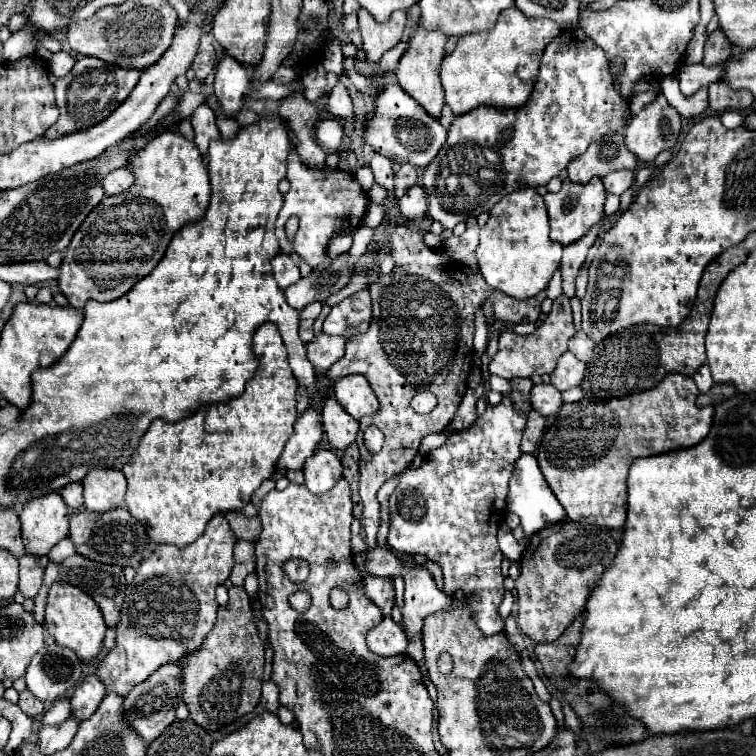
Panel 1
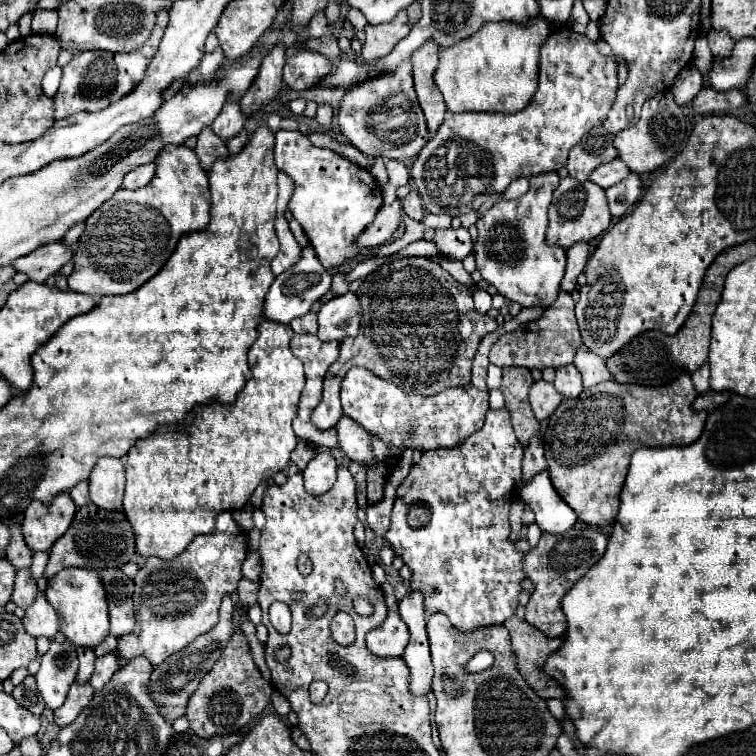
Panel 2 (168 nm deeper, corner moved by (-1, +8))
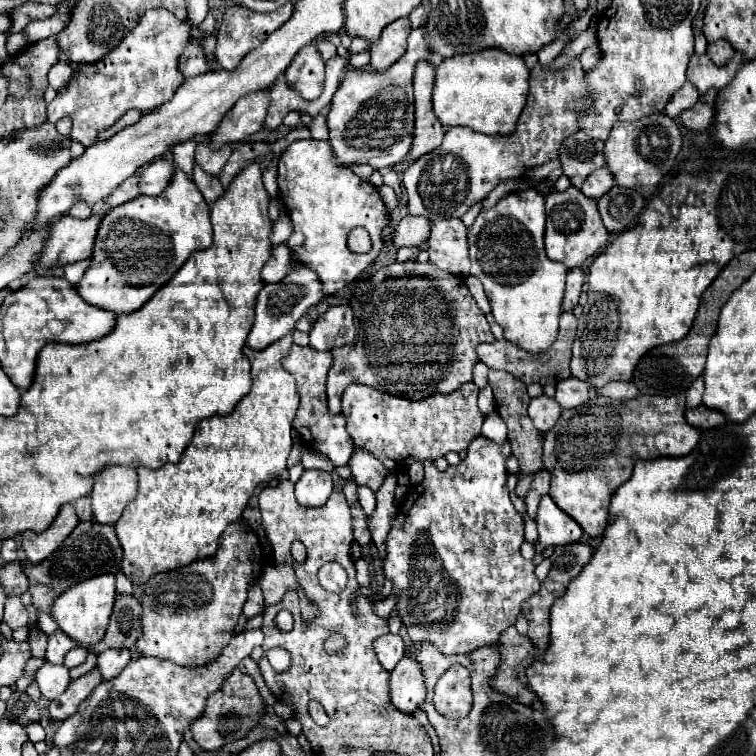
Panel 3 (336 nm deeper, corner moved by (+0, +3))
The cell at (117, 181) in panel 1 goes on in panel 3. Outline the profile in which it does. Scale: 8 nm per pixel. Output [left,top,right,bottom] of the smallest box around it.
[140,158,174,196]

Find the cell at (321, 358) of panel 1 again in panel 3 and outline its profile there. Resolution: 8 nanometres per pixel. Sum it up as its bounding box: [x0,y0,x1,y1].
[282,346,354,466]

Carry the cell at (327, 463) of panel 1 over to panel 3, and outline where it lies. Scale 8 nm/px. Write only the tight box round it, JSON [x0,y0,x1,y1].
[296,470,332,506]

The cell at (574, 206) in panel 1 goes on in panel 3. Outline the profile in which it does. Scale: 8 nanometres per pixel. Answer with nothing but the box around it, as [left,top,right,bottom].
[544,186,610,270]

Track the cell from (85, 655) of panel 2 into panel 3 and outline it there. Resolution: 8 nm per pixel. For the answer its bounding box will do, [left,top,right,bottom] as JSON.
[64,646,88,670]

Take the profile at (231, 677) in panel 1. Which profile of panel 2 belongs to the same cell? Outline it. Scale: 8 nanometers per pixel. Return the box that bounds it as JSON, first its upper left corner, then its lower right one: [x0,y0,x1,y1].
[187,601,273,737]

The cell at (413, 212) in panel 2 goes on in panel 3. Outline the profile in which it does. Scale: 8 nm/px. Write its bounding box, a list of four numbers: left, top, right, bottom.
[392,216,430,248]

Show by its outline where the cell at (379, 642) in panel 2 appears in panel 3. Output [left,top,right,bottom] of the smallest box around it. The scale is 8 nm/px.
[374,634,404,672]

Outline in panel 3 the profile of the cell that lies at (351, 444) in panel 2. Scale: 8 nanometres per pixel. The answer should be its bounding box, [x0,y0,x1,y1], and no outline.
[348,450,390,492]

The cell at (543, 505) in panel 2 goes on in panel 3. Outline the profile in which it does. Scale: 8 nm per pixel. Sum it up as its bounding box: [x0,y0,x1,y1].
[536,496,584,552]

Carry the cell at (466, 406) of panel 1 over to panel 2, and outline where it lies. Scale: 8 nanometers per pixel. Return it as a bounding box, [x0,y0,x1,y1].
[341,367,489,451]

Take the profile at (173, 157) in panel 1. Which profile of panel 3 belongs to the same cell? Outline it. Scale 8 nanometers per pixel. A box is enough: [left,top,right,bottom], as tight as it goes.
[78,168,212,314]

